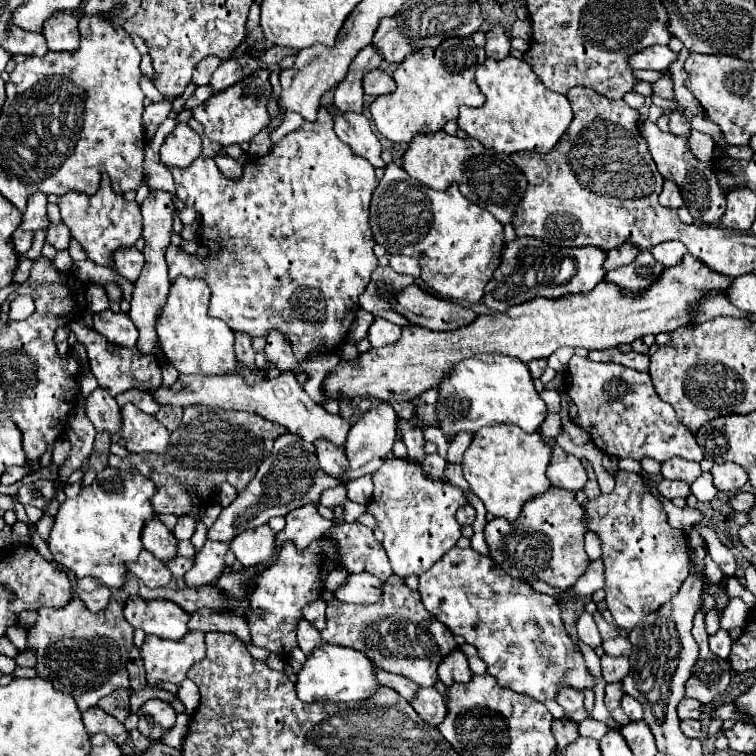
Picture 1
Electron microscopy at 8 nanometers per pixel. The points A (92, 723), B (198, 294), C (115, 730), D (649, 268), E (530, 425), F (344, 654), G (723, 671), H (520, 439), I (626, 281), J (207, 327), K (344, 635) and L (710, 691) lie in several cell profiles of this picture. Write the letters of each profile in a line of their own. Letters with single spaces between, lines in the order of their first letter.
A C
B J
D I
E
F
G L
H
K

